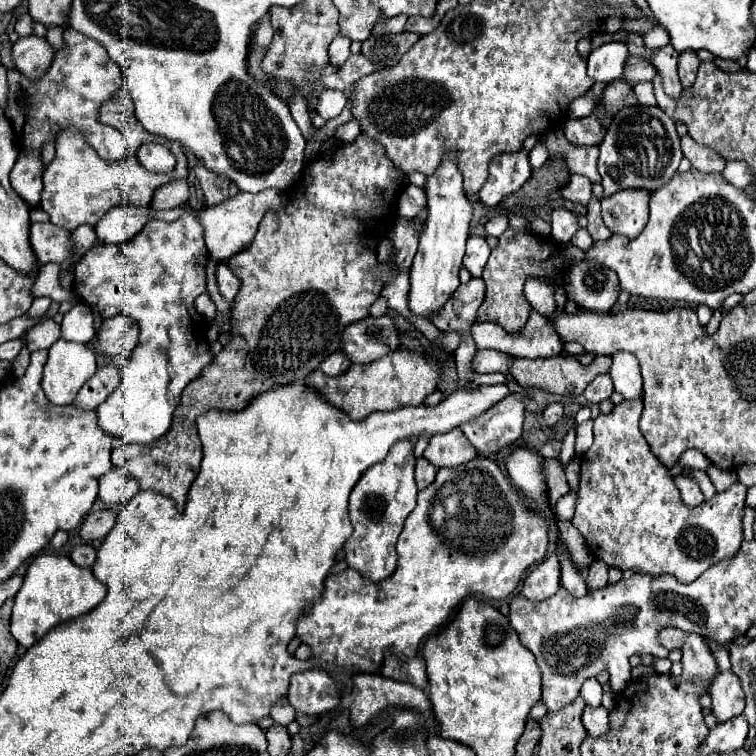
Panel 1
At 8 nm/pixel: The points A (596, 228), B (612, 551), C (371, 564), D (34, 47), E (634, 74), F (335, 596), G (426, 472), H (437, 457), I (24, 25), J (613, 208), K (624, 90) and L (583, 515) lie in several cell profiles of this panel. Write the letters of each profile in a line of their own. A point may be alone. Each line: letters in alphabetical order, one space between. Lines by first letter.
A
B L
C
D
E
F
G
H
I
J
K

